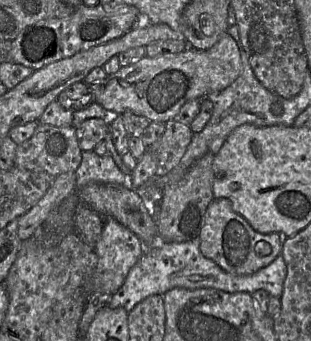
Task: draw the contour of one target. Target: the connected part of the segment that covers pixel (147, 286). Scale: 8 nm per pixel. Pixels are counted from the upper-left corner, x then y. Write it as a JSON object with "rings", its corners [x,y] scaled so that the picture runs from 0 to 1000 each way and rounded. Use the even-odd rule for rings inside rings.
{"rings":[[[511,686],[498,718],[469,721],[463,745],[415,795],[402,827],[347,886],[354,903],[395,900],[412,918],[489,865],[521,865],[559,845],[605,850],[685,845],[733,859],[797,856],[810,862],[849,848],[868,868],[900,874],[923,801],[913,757],[891,751],[862,780],[801,806],[752,806],[720,795],[688,765],[659,757],[643,736],[643,698],[605,710],[518,707]]]}

